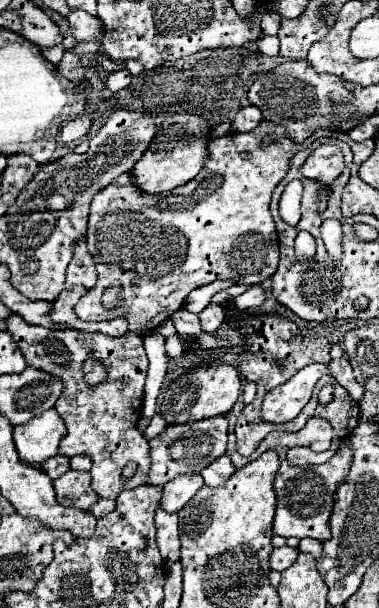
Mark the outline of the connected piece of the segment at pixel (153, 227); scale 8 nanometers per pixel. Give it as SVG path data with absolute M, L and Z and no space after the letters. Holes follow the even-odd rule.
M263 120L263 122L261 122L255 130L251 130L251 132L245 132L245 134L227 134L227 136L223 136L223 138L217 138L217 140L207 142L207 154L209 154L209 158L207 158L205 166L201 168L201 172L199 172L191 182L187 182L187 184L183 184L183 186L179 186L179 188L175 188L175 190L171 190L171 192L159 194L159 196L149 196L149 194L139 192L139 190L133 186L131 174L121 174L121 176L117 176L107 188L103 188L103 190L93 198L93 202L91 202L91 210L89 210L89 232L87 232L87 234L89 234L89 240L87 240L89 252L93 254L93 260L95 260L95 264L97 264L99 278L97 278L97 284L77 302L75 314L77 314L81 320L89 320L89 322L113 320L113 318L123 316L123 318L127 318L127 322L129 322L129 332L133 332L133 334L145 334L147 330L157 328L157 326L159 326L163 320L167 320L175 310L179 310L179 308L183 306L187 294L189 294L191 290L199 288L199 286L211 284L211 282L215 282L215 280L237 280L237 282L241 282L241 284L251 286L251 284L261 284L265 278L273 276L275 270L277 270L277 264L279 264L279 242L277 242L275 222L273 222L271 212L269 212L271 194L273 194L273 190L277 188L277 184L287 176L291 158L293 158L299 150L309 148L309 144L311 144L313 140L317 140L317 138L321 138L321 136L327 136L327 134L319 134L319 130L317 130L307 142L295 144L295 142L291 142L287 136L283 136L283 130L285 130L283 126ZM267 136L273 136L273 144L263 146L261 142L263 142ZM113 280L123 280L125 306L123 306L123 308L117 308L117 310L113 310L113 312L109 312L109 310L105 310L105 308L101 306L101 296L103 296L103 292L107 290L107 286L109 286Z

